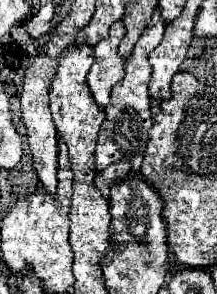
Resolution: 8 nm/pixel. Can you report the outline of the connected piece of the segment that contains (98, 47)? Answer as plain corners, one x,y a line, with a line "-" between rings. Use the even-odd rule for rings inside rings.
119,20
111,26
109,38
95,44
95,62
87,74
87,82
99,108
107,106
111,88
115,86
115,82
123,78
125,60
117,52
117,46
123,40
123,36
125,36
125,28
123,22

